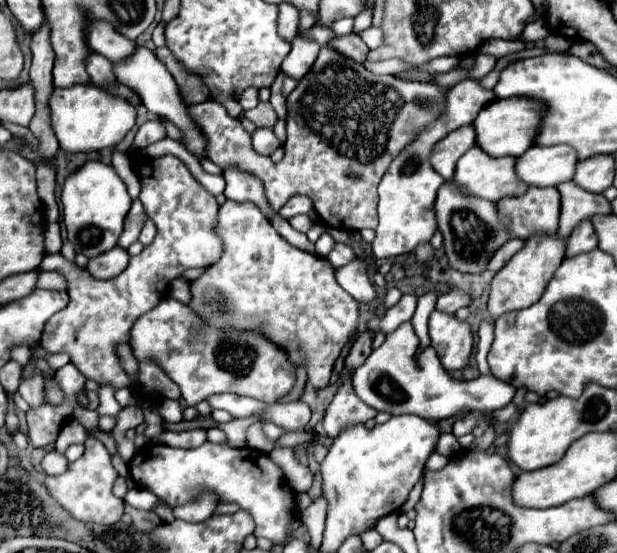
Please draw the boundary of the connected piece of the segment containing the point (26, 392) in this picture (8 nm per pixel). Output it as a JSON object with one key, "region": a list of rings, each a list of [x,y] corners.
{"region":[[[35,369],[33,379],[21,381],[19,393],[29,403],[31,409],[37,409],[37,407],[43,405],[43,401],[45,401],[45,397],[43,397],[43,377],[41,377],[41,371],[39,369]]]}

